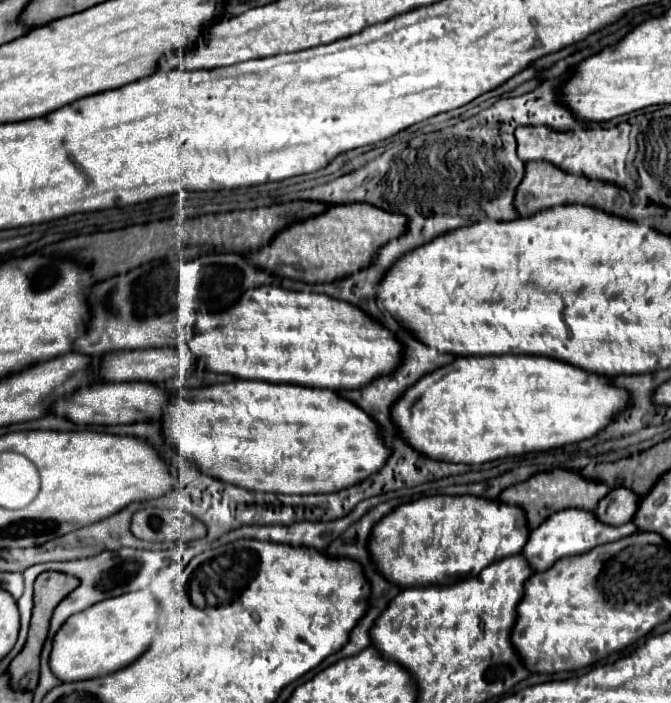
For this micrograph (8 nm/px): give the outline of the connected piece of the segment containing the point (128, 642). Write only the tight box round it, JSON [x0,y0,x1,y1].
[50,590,158,682]

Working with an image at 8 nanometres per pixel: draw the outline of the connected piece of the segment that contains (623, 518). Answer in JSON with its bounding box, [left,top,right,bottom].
[592,488,638,526]

